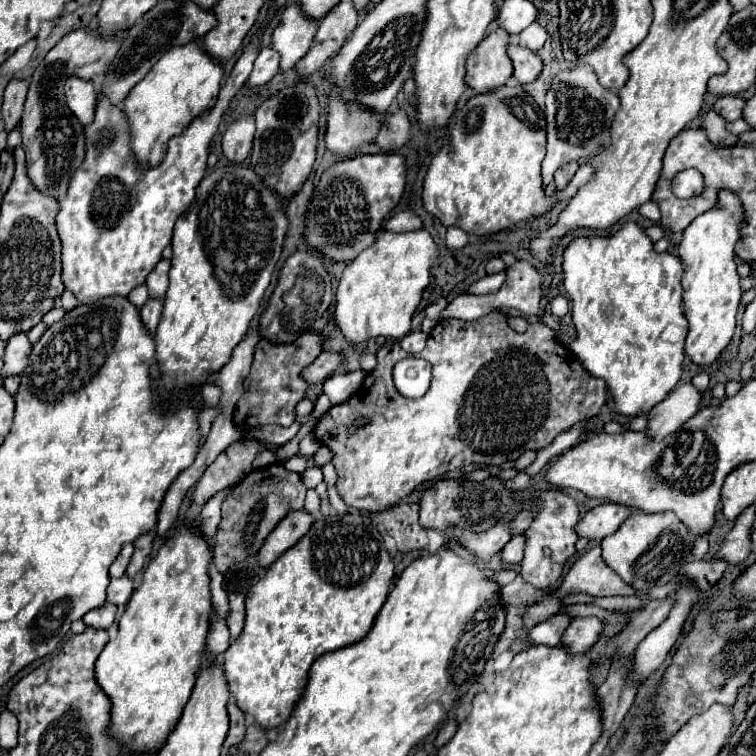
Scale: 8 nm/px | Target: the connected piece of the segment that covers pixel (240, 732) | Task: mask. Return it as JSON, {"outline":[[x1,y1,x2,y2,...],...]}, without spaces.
{"outline":[[233,701,227,705,227,711,231,717,231,727,225,739,225,747,231,747,231,745,237,745,245,737,245,713]]}

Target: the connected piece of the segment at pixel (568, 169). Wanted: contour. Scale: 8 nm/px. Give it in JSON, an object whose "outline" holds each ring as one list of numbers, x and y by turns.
{"outline":[[571,161,571,163,561,165,561,167,555,171,555,183,557,183,557,189,565,189,567,183,573,179,573,175,575,175,577,169,579,169,579,161]]}

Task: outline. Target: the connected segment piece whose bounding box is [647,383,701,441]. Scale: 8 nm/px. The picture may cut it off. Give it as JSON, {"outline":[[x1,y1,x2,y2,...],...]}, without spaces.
{"outline":[[691,383,679,385,675,391,667,395,667,399,655,405,647,415,649,437,655,437,657,441,661,441,663,437,677,431,689,417,693,417,693,413,697,413,699,401,701,401,701,395]]}

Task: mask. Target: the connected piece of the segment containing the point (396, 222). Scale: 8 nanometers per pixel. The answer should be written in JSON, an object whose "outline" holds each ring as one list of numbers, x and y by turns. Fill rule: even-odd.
{"outline":[[401,211,397,215,393,215,387,223,385,223,385,229,387,231,393,231,393,233,405,233,405,231,415,231,415,229,421,229,421,219,411,213,411,211]]}

